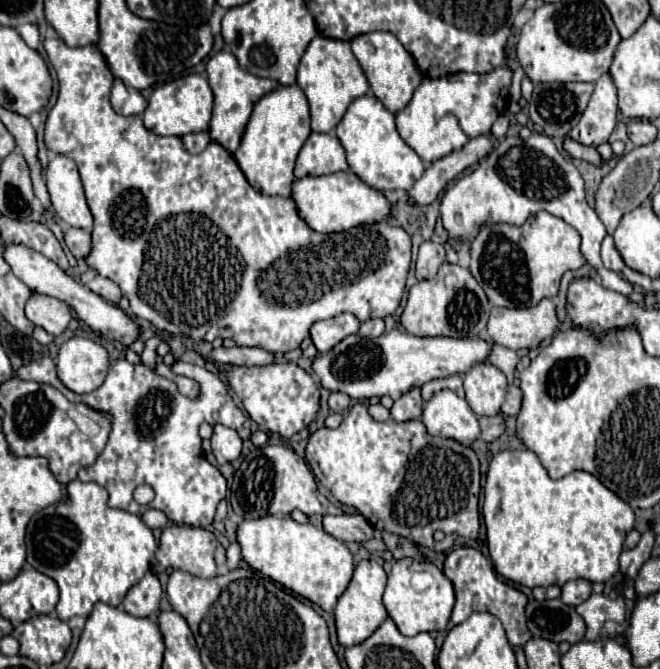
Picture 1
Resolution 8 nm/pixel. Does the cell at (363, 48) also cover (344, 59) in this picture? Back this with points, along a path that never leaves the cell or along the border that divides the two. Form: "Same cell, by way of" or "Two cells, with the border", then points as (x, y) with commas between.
Two cells, with the border (351, 41), (352, 52), (358, 59), (368, 79), (370, 92)

